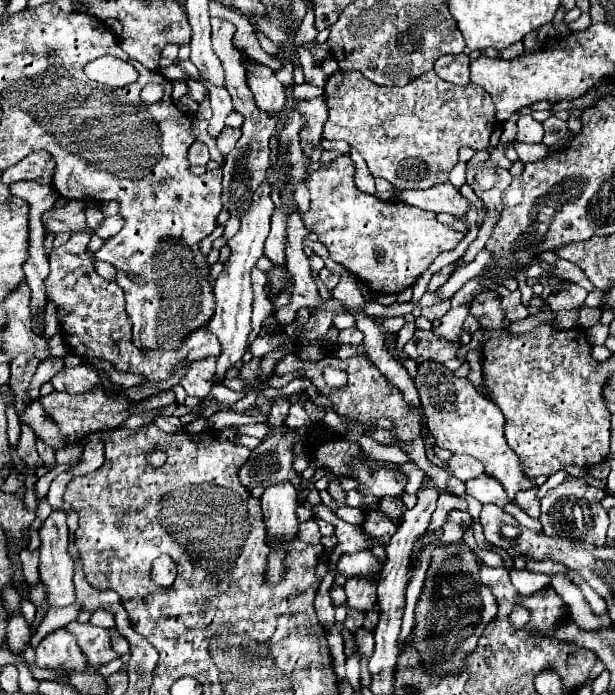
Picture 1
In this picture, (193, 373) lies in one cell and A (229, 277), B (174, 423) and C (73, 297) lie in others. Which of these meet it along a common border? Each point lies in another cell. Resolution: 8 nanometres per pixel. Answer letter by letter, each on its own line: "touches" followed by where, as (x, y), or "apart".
A: touches (215, 370)
B: apart
C: touches (204, 358)

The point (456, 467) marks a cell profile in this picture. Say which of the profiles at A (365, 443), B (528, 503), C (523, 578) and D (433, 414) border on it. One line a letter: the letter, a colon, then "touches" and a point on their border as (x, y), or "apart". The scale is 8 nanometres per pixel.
A: apart
B: apart
C: apart
D: touches (472, 457)

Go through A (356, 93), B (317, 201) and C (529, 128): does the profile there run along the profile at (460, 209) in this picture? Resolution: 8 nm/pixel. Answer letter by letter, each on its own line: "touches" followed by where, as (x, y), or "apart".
A: touches (422, 189)
B: touches (418, 207)
C: apart

